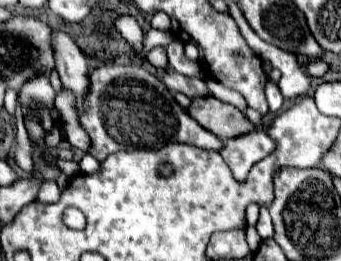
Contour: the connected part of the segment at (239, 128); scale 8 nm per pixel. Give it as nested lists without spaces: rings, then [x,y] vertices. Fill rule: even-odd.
[[[215,96],[201,98],[201,104],[199,106],[191,104],[187,108],[187,112],[205,130],[213,132],[221,140],[235,138],[235,136],[241,136],[245,132],[255,130],[255,126],[245,116],[241,116],[241,110],[237,110],[231,104],[225,104],[225,102],[217,100]]]

